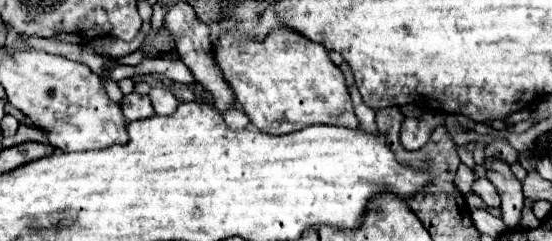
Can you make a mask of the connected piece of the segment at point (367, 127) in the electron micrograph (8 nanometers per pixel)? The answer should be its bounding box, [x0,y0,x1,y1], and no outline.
[349,85,377,133]

